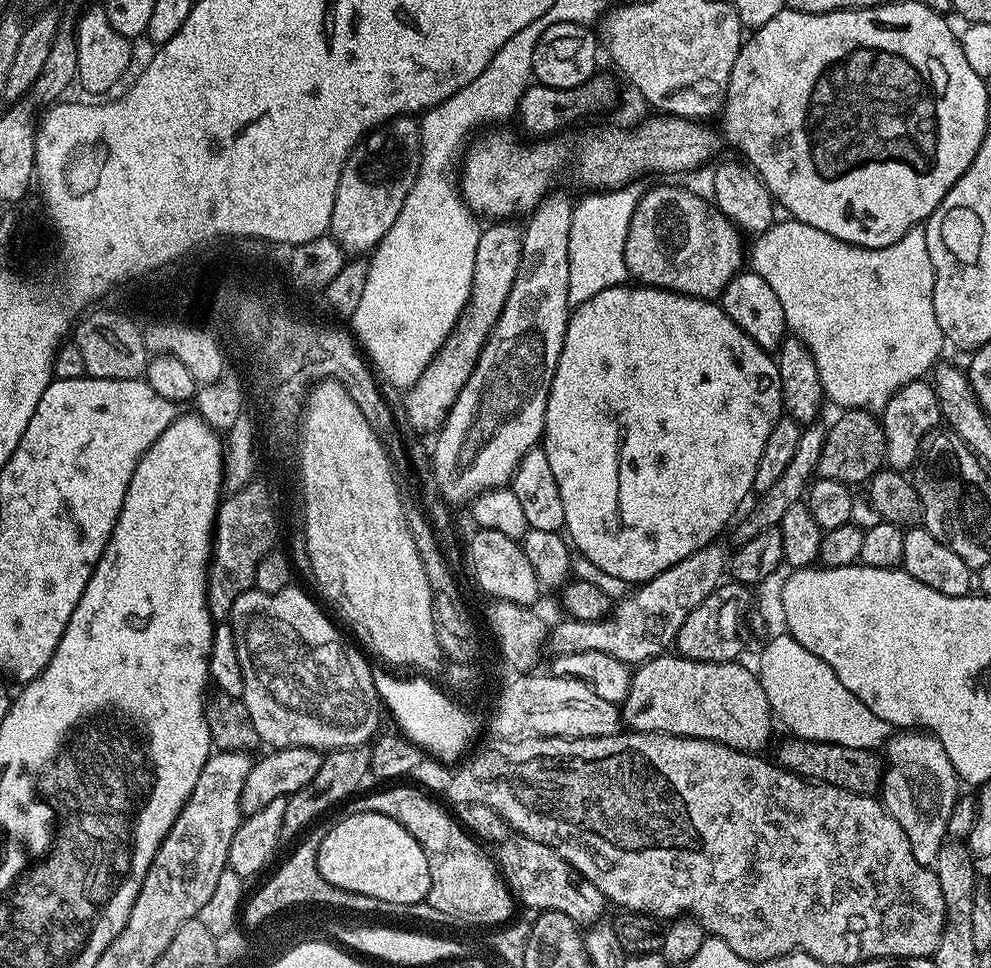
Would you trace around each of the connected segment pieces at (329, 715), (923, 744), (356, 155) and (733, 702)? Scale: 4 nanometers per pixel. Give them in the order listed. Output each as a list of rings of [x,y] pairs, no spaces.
[[[253,586],[236,599],[230,613],[234,646],[238,650],[238,662],[242,666],[242,678],[244,679],[242,699],[246,710],[250,710],[250,719],[254,722],[254,730],[258,730],[261,741],[265,745],[268,743],[268,748],[272,750],[308,747],[316,749],[321,754],[327,754],[335,752],[337,748],[358,748],[367,745],[381,731],[380,712],[382,714],[382,701],[375,690],[374,680],[371,677],[373,665],[364,661],[363,654],[354,645],[347,644],[344,641],[343,634],[328,621],[327,614],[302,589],[296,587],[289,586],[286,590],[278,590],[274,594],[266,594]]]
[[[904,730],[899,734],[893,735],[886,745],[886,751],[888,751],[888,756],[886,755],[886,767],[884,769],[884,782],[882,785],[882,803],[884,809],[892,815],[894,822],[898,822],[898,826],[902,826],[902,830],[906,830],[906,838],[910,838],[910,850],[914,850],[914,858],[918,858],[920,864],[935,865],[938,854],[940,853],[940,847],[944,845],[946,837],[948,836],[950,814],[956,805],[956,797],[961,795],[962,781],[960,777],[956,775],[950,758],[946,758],[946,750],[942,750],[942,742],[938,742],[935,736],[923,730]]]
[[[411,115],[401,116],[367,133],[348,156],[334,194],[331,235],[348,254],[368,254],[394,226],[402,202],[420,173],[420,126]]]
[[[679,654],[655,656],[633,671],[628,696],[622,705],[622,716],[629,729],[637,732],[664,732],[668,736],[685,736],[713,740],[739,752],[763,753],[772,736],[774,713],[768,705],[766,690],[759,675],[736,660],[702,662],[687,660]]]

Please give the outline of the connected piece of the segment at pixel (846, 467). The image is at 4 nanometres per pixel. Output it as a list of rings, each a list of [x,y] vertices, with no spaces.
[[[860,408],[844,410],[824,434],[822,458],[818,458],[816,471],[819,479],[837,480],[849,486],[863,485],[871,480],[872,475],[885,467],[886,434],[883,423],[873,413]]]

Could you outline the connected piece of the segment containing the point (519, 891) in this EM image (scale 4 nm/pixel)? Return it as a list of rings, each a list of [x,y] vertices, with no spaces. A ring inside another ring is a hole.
[[[520,836],[503,841],[498,851],[500,875],[519,903],[521,900],[526,907],[540,912],[561,912],[578,926],[591,926],[604,916],[606,901],[602,890],[574,870],[574,866],[570,866],[570,862],[566,862],[566,858],[557,854],[549,844]]]

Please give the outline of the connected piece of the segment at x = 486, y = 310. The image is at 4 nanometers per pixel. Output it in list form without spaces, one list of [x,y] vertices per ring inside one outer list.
[[[496,220],[481,231],[478,250],[475,252],[474,282],[471,296],[463,314],[446,342],[440,347],[434,359],[419,376],[414,387],[407,389],[404,412],[409,422],[420,430],[436,430],[444,423],[453,402],[457,400],[462,386],[470,378],[477,364],[491,328],[496,324],[505,308],[506,298],[513,288],[521,264],[521,240],[523,227],[514,220]]]

